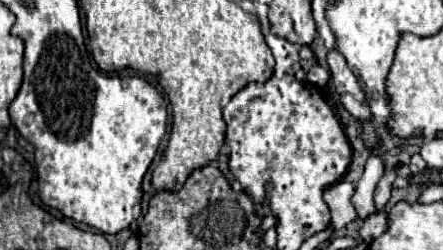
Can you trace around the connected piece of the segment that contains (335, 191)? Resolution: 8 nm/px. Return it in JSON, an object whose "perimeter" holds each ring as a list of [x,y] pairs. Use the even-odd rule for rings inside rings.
{"perimeter":[[[337,181],[329,189],[325,189],[323,197],[325,197],[325,203],[331,209],[331,225],[329,227],[333,231],[343,229],[347,223],[357,219],[357,211],[351,205],[353,193],[355,193],[355,187],[349,181]]]}

